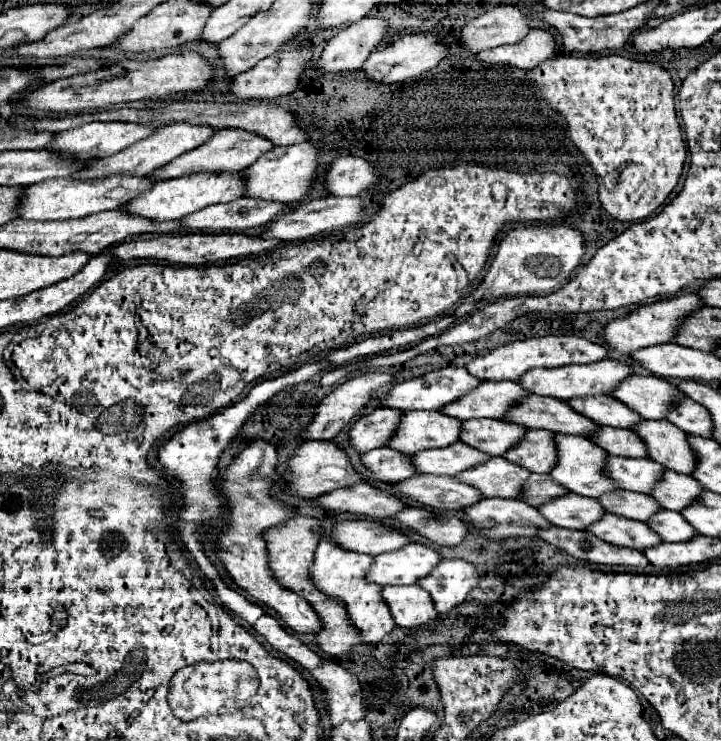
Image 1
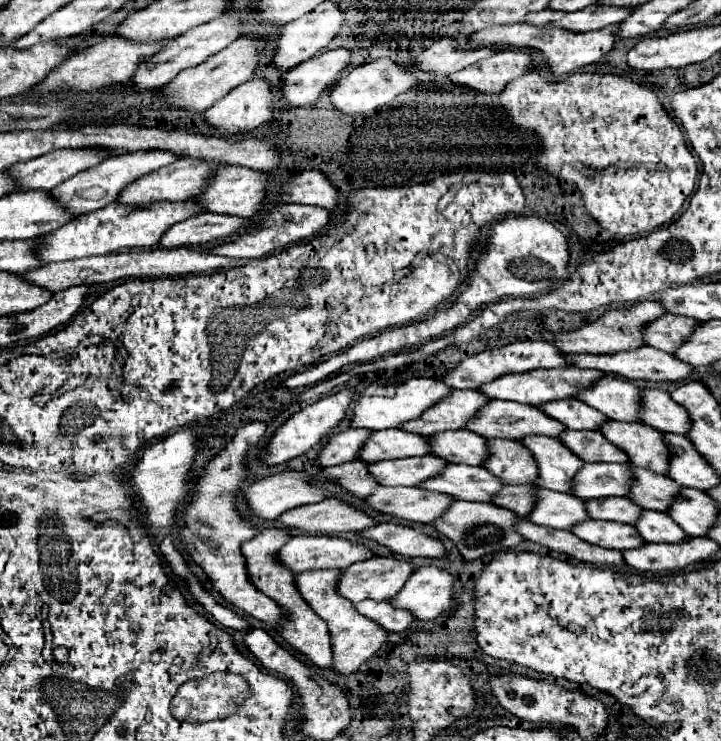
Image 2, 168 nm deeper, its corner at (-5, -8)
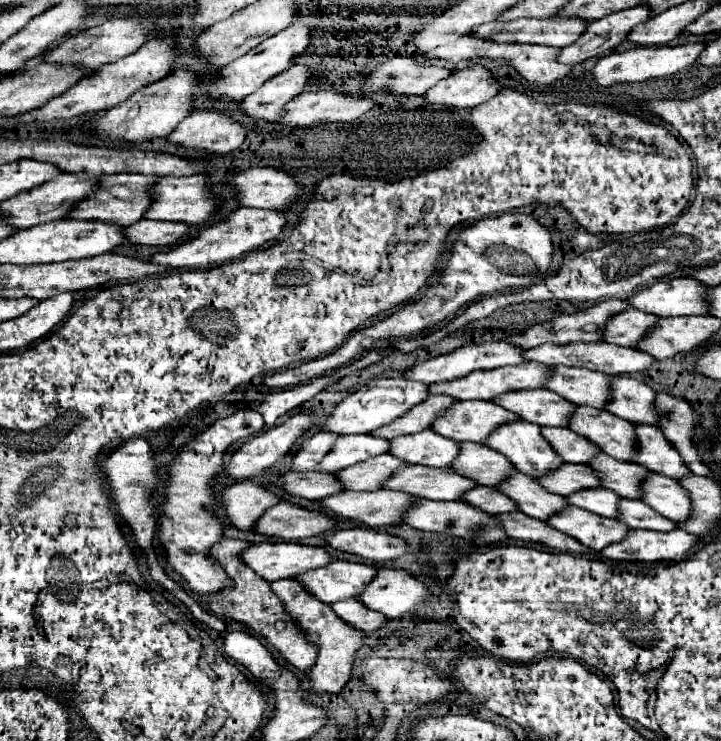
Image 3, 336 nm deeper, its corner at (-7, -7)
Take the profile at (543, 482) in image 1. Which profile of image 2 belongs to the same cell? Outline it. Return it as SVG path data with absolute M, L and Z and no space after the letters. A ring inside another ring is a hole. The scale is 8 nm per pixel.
M532 483L532 485L506 485L498 493L498 499L494 499L494 503L518 513L520 517L528 517L534 509L536 487L538 487L536 483Z

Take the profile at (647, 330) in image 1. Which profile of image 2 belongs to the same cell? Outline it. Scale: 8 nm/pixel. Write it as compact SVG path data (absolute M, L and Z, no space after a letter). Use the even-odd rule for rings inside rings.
M644 301L644 303L636 303L630 309L622 309L622 311L608 311L604 313L600 319L596 319L594 323L588 323L584 327L580 327L578 331L570 331L566 335L556 335L558 347L562 347L562 351L566 353L592 353L592 355L614 355L620 351L632 351L638 347L644 347L644 329L648 323L652 323L654 319L666 315L668 311L656 303L656 301Z

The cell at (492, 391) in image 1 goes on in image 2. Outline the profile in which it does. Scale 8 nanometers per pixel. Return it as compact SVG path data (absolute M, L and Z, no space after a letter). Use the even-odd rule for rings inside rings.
M454 391L450 399L438 403L438 407L430 407L430 411L414 419L414 423L404 423L402 429L418 431L422 435L434 435L448 429L464 429L486 403L490 403L490 397L482 391Z

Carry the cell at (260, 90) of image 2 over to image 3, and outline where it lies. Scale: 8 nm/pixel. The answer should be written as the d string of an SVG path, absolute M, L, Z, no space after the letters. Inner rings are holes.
M204 110L186 116L168 136L166 142L210 154L228 154L240 148L246 128L234 124L224 112Z

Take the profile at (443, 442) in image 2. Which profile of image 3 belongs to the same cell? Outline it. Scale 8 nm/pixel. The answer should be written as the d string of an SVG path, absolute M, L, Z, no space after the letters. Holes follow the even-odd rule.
M422 430L418 434L408 434L390 440L388 454L408 462L424 464L432 468L446 468L458 454L458 444L450 438L440 438L432 430Z

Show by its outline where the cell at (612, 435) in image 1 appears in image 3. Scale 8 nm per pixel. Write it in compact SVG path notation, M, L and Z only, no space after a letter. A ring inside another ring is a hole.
M542 428L544 440L552 446L552 450L556 454L560 454L560 458L564 462L574 462L574 464L584 464L590 458L594 458L596 454L600 454L600 450L596 450L596 446L592 446L592 442L588 442L586 438L580 438L576 432L568 430L568 428Z

